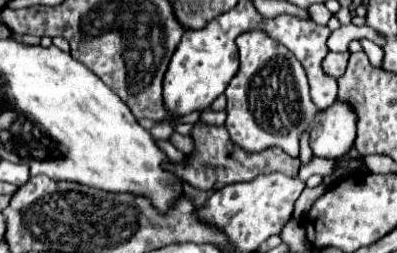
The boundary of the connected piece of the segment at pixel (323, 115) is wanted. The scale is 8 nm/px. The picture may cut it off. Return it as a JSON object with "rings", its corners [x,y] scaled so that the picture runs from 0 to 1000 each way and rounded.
{"rings":[[[849,391],[834,423],[819,439],[804,439],[804,470],[793,470],[793,502],[783,502],[783,589],[788,613],[824,621],[824,628],[854,628],[889,581],[894,557],[894,447],[884,439],[884,407],[864,407]]]}

